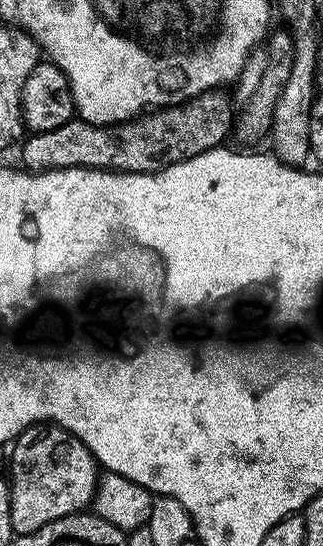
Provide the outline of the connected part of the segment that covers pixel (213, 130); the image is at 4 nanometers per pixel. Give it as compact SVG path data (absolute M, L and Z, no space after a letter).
M222 88L207 90L199 98L180 102L176 106L151 109L131 121L116 126L93 126L81 120L72 120L52 132L31 133L30 139L27 137L21 143L21 146L23 145L21 165L30 172L49 172L53 169L65 172L75 168L89 168L128 174L155 174L158 170L167 170L170 166L180 164L192 156L200 156L200 152L221 147L225 143L222 141L229 136L230 130L232 134L236 112L234 114L234 106L224 91L225 89Z

